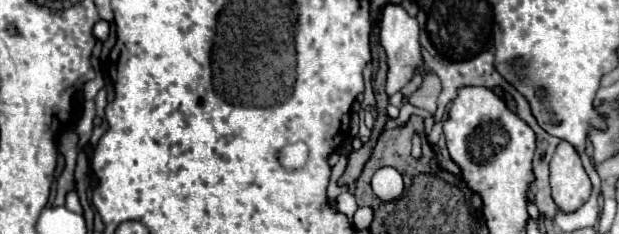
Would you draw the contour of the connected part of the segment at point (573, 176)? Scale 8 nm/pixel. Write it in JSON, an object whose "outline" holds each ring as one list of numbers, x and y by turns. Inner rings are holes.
{"outline":[[559,142,549,170,551,194,557,208,561,212,579,210,591,194,591,180,579,160,577,150,569,142]]}

